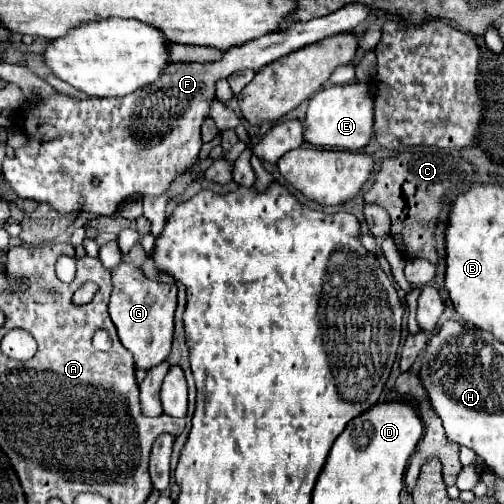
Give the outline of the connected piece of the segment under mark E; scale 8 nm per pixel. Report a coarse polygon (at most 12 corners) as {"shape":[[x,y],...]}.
{"shape":[[368,83],[308,101],[304,141],[360,151],[372,135]]}

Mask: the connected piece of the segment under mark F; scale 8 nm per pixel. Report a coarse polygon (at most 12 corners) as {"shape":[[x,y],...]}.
{"shape":[[360,3],[118,99],[26,101],[2,175],[112,217],[192,169],[216,81],[350,31]]}

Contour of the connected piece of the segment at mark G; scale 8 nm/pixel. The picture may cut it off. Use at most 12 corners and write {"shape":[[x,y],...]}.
{"shape":[[112,269],[110,317],[136,369],[172,347],[176,285]]}

